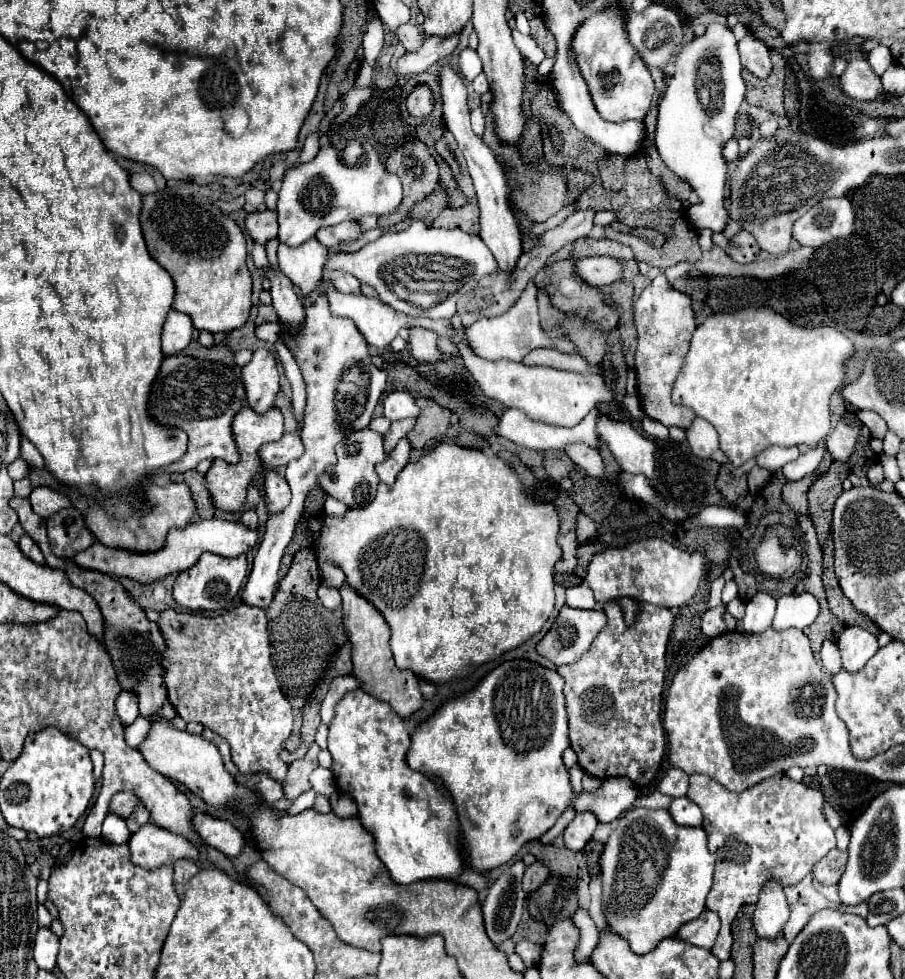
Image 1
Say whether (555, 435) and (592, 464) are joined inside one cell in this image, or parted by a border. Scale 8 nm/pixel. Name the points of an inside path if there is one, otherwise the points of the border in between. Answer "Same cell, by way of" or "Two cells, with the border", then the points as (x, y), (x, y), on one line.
Two cells, with the border (566, 453), (566, 449), (570, 448), (573, 444), (580, 443), (590, 446), (595, 450), (599, 450)

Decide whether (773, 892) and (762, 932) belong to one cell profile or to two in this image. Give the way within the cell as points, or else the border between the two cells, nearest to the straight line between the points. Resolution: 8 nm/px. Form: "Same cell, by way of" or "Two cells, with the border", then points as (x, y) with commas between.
Same cell, by way of (769, 912)

